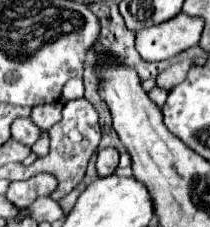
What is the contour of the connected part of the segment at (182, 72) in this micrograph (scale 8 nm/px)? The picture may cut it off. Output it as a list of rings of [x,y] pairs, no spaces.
[[[180,60],[180,62],[168,66],[166,70],[162,70],[162,72],[158,74],[158,78],[156,78],[156,84],[158,84],[160,88],[170,90],[172,86],[180,84],[180,80],[184,80],[184,76],[188,74],[190,68],[192,68],[192,62],[190,62],[190,60]]]

